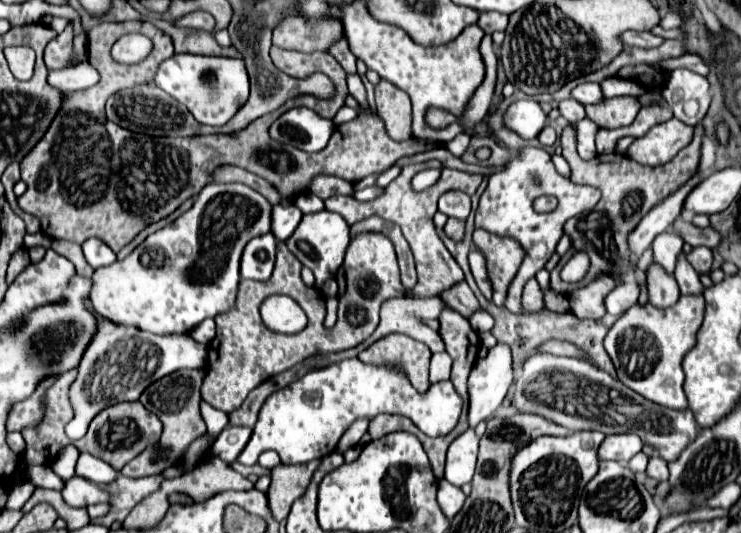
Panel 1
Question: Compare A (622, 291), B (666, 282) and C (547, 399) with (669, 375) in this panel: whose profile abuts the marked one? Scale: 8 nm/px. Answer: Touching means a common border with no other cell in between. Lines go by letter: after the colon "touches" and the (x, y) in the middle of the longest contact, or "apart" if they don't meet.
A: touches (627, 309)
B: touches (664, 307)
C: touches (646, 397)

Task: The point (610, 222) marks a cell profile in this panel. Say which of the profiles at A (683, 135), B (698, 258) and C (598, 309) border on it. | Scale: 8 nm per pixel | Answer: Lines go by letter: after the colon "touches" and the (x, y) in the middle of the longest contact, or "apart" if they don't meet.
A: touches (663, 163)
B: apart
C: touches (608, 273)

